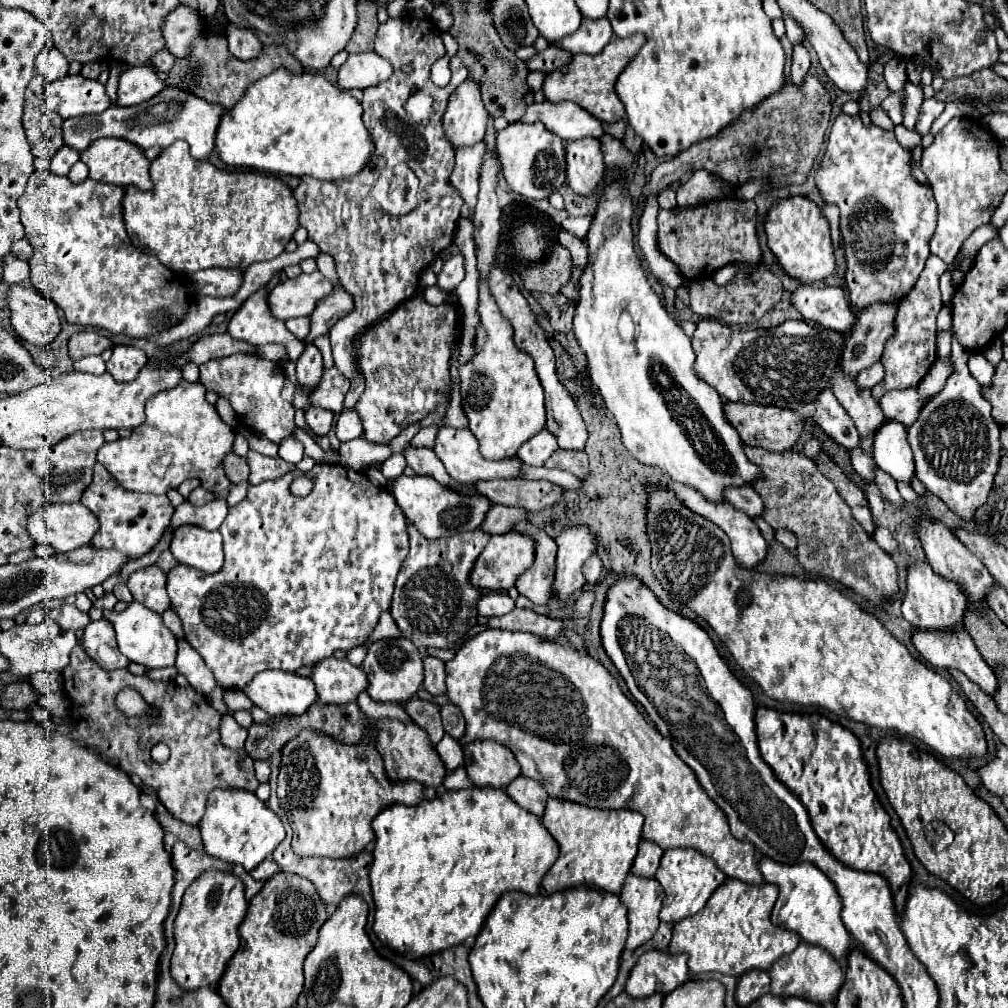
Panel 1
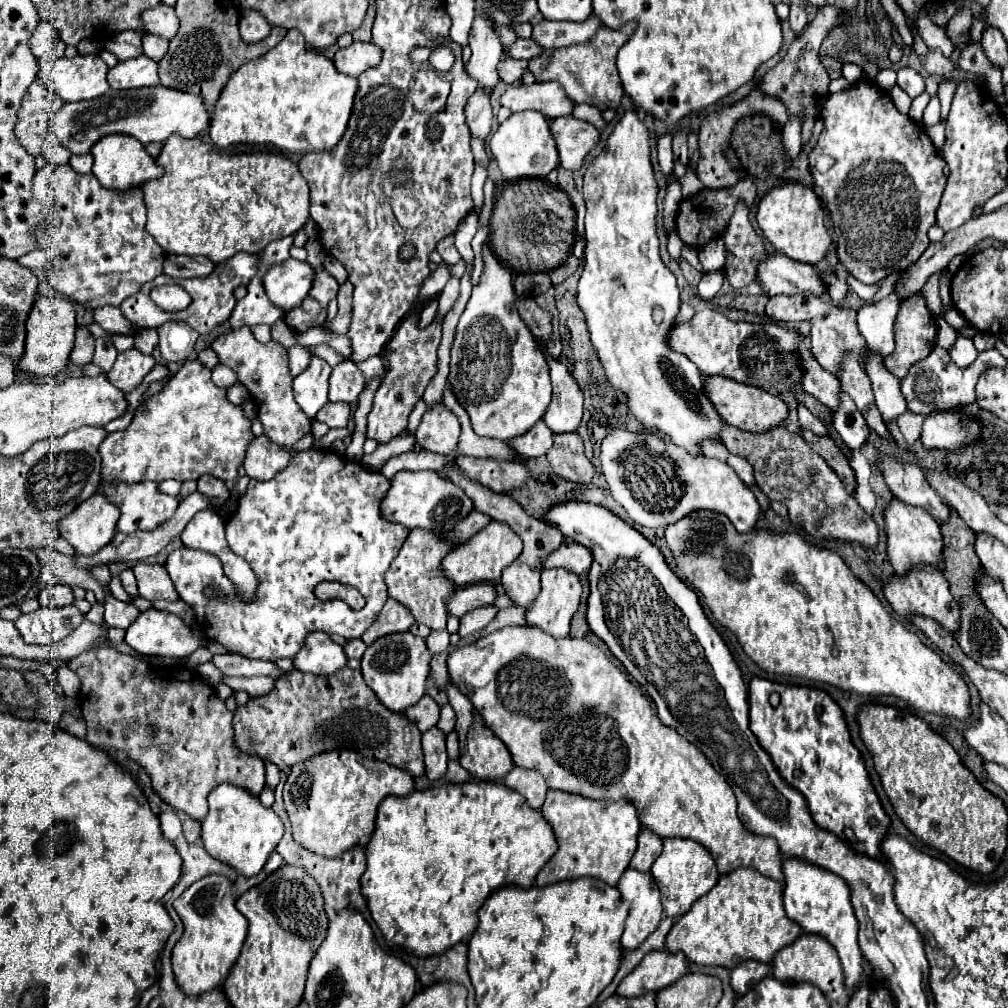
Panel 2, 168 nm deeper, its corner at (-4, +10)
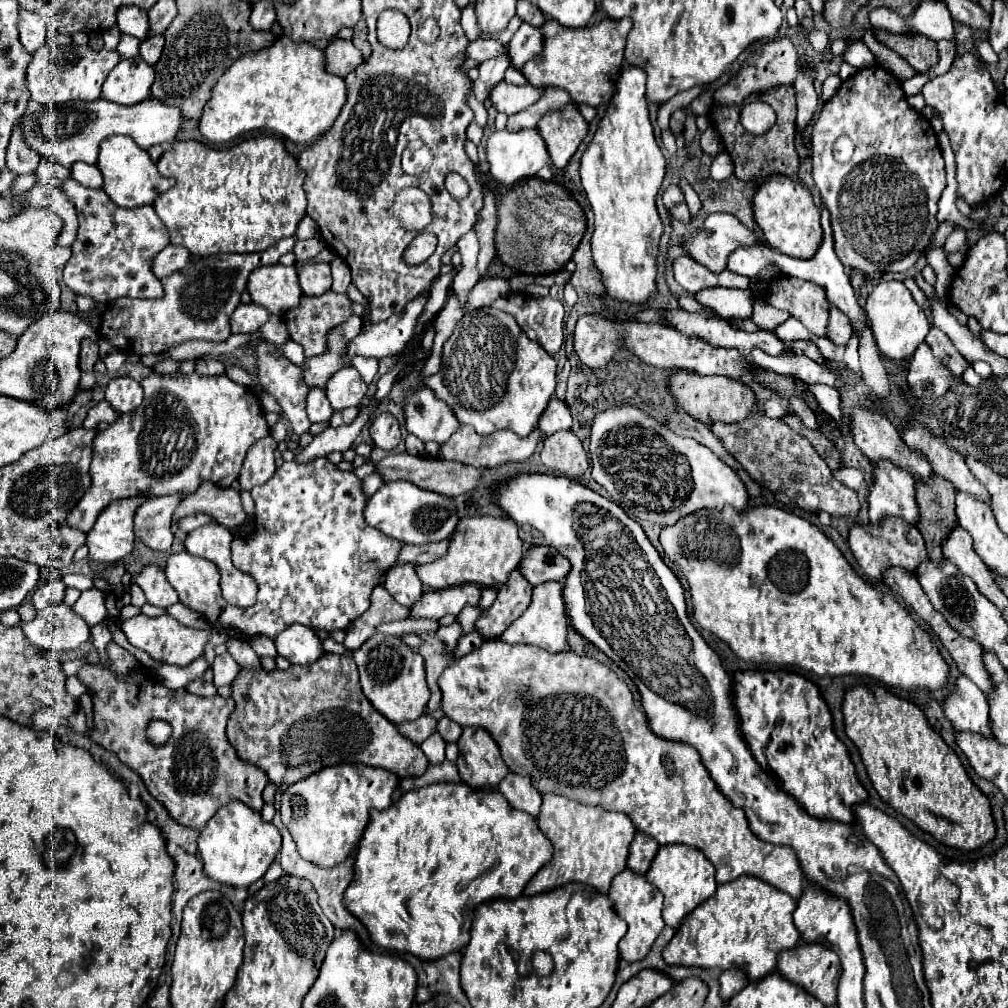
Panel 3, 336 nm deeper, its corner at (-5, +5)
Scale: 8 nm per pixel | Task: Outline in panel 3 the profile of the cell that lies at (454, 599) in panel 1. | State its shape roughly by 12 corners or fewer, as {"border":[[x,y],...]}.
{"border":[[397,564],[383,586],[411,608],[423,596],[415,564]]}

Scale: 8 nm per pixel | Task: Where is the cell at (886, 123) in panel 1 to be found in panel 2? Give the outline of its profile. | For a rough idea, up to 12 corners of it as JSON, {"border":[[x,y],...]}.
{"border":[[898,85],[890,89],[890,97],[900,113],[908,113],[912,99]]}

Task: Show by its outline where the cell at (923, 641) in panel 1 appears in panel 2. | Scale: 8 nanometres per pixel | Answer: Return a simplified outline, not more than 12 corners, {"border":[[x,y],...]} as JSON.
{"border":[[942,573],[890,577],[884,597],[904,619],[920,613],[948,633],[960,609]]}

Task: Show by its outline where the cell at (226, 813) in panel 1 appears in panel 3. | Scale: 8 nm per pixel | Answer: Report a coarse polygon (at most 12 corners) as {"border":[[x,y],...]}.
{"border":[[241,800],[199,834],[205,874],[247,888],[275,860],[281,834]]}

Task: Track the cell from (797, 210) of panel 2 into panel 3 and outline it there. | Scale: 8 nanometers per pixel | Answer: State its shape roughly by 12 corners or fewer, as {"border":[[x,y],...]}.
{"border":[[769,178],[753,214],[773,250],[801,260],[823,242],[811,192]]}

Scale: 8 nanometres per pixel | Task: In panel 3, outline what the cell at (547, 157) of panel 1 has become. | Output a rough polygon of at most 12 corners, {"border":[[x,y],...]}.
{"border":[[497,130],[487,140],[491,176],[537,176],[551,160],[537,130]]}

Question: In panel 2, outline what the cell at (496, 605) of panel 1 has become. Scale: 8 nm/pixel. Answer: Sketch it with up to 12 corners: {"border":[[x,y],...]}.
{"border":[[490,583],[456,589],[446,601],[454,617],[492,605],[496,589]]}

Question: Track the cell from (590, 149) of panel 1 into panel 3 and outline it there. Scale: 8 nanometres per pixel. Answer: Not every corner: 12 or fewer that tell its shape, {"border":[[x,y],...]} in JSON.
{"border":[[575,108],[537,126],[551,162],[565,168],[589,124]]}

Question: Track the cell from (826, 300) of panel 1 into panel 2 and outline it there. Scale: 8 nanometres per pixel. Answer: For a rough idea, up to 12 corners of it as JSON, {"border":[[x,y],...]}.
{"border":[[780,251],[760,259],[756,281],[768,297],[826,285],[812,265]]}

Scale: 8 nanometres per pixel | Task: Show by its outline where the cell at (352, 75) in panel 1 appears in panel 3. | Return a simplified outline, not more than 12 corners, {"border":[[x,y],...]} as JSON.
{"border":[[331,40],[329,74],[345,78],[365,62],[351,40]]}

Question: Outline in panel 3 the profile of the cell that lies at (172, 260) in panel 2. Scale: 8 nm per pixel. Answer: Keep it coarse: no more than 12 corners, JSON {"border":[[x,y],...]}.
{"border":[[171,246],[155,256],[155,276],[167,278],[191,262],[189,250]]}

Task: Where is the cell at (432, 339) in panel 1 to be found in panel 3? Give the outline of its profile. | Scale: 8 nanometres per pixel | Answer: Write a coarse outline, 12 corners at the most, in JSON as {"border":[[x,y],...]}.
{"border":[[389,412],[369,426],[375,446],[393,450],[401,442],[401,426]]}

